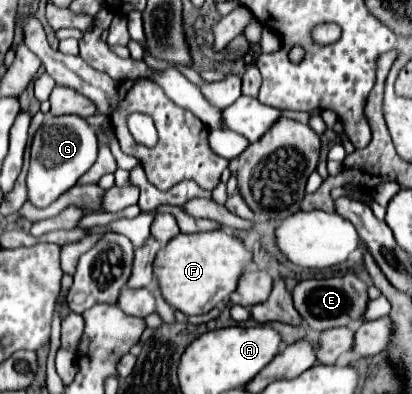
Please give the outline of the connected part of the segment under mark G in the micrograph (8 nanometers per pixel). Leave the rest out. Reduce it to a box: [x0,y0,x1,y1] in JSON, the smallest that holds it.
[27,116,97,208]

